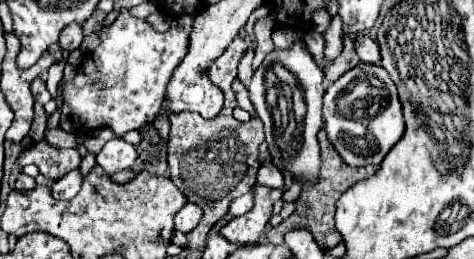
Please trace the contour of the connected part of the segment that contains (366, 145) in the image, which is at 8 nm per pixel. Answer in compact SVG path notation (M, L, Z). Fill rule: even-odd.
M360 63L354 69L346 71L338 81L334 81L326 93L324 93L324 129L328 135L328 141L334 145L334 149L338 151L338 155L354 167L360 165L380 165L380 161L386 157L386 153L392 149L392 145L396 145L396 141L404 135L404 119L402 119L402 105L398 101L398 93L396 93L396 85L390 79L390 75L386 73L384 67L380 65L366 65ZM368 75L376 77L378 81L382 81L384 89L386 89L386 97L384 97L384 107L380 107L374 115L364 115L360 119L348 119L348 109L344 111L342 107L348 107L346 101L346 87L352 87L360 81L364 81Z

